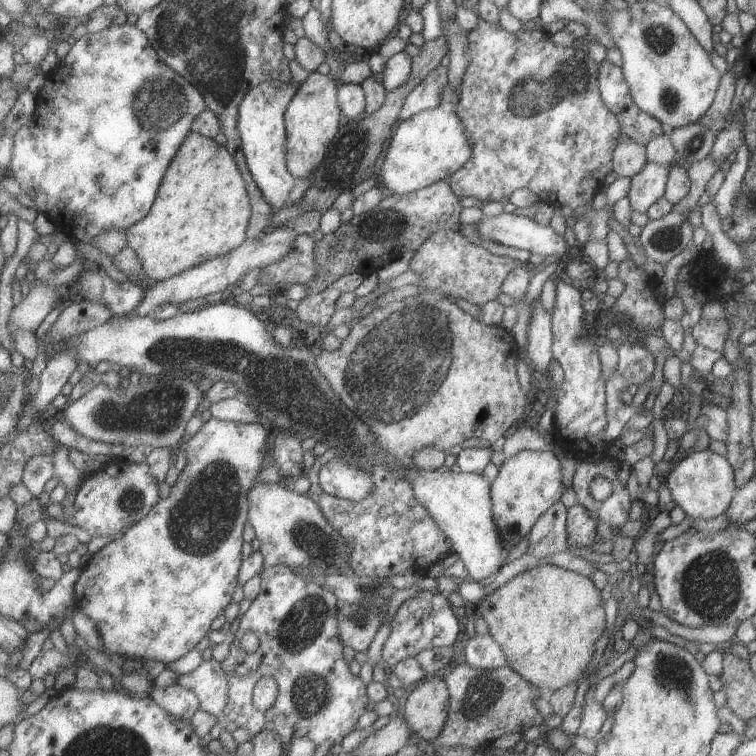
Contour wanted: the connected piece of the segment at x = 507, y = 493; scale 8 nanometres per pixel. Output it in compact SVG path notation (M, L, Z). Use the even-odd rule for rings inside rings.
M524 450L505 459L492 482L492 497L496 521L505 539L506 554L529 532L537 518L559 500L561 488L561 470L554 451Z

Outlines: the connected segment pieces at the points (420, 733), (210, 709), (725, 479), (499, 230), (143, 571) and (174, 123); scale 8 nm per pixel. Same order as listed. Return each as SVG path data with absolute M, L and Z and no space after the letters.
M429 674L406 698L404 718L416 738L435 741L444 732L451 706L451 695L446 680Z
M212 658L209 661L202 661L194 671L179 675L176 678L176 684L197 693L201 701L200 710L223 719L230 701L230 682L222 662L217 662Z
M709 449L693 452L676 464L666 474L667 488L672 500L693 519L714 519L723 516L729 506L736 484L733 469L724 456Z
M502 212L500 215L486 216L476 222L476 231L484 238L508 247L525 249L544 257L557 254L563 258L569 246L562 236L537 224L532 218L520 217L514 213Z
M211 416L201 427L201 430L188 440L184 448L187 454L186 466L180 471L176 483L170 489L169 496L159 501L159 504L153 507L147 517L91 556L77 581L75 602L76 607L93 620L95 627L103 638L106 652L109 654L120 653L125 658L137 658L142 662L159 660L166 667L171 667L174 660L179 660L181 656L189 654L210 633L209 630L211 630L213 620L217 616L225 614L227 606L233 602L235 590L239 588L238 578L244 564L243 530L245 530L245 522L249 522L250 518L249 491L254 487L254 482L259 478L263 467L271 460L271 446L270 430L267 423L240 423Z
M136 23L111 25L98 33L86 33L75 42L57 67L46 74L46 83L42 92L36 97L32 118L18 130L14 138L11 176L17 180L22 192L33 199L39 211L45 214L60 235L93 243L97 237L108 231L127 231L152 212L169 165L180 152L188 134L193 131L192 126L196 118L207 108L208 102L200 89L182 74L173 70L173 67L159 56L148 34Z

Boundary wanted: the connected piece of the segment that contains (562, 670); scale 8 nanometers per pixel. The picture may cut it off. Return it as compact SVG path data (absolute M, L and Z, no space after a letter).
M539 564L531 570L519 573L492 592L475 611L487 622L490 634L502 646L509 666L517 671L525 682L551 693L584 679L583 672L595 652L594 644L601 638L605 628L603 606L601 593L589 577L556 565Z

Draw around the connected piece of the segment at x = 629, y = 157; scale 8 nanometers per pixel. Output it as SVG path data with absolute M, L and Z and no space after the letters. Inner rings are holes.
M622 137L613 149L612 171L618 177L631 178L645 166L647 161L643 145Z

